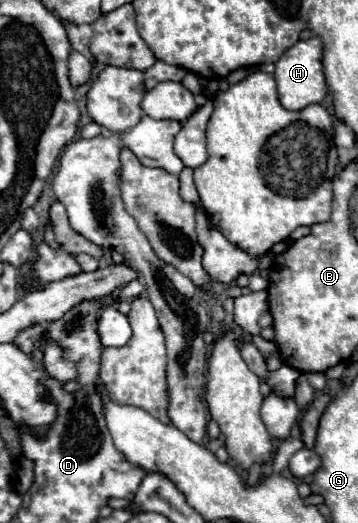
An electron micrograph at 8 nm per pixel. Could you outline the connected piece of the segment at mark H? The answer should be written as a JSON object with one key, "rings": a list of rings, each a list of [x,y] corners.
{"rings":[[[310,37],[306,41],[298,41],[292,45],[276,63],[274,79],[278,85],[278,97],[284,109],[298,111],[306,105],[320,103],[328,91],[324,71],[322,71],[322,41],[318,37]]]}

